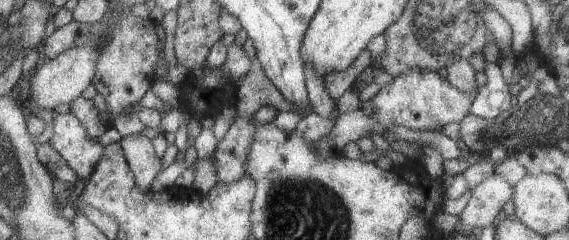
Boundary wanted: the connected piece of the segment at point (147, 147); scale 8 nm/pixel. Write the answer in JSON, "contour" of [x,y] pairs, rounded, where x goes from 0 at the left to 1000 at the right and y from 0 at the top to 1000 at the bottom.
{"contour":[[[236,558],[214,571],[207,592],[214,608],[221,671],[241,742],[244,783],[262,792],[271,742],[286,708],[283,663],[276,654],[265,571]]]}

